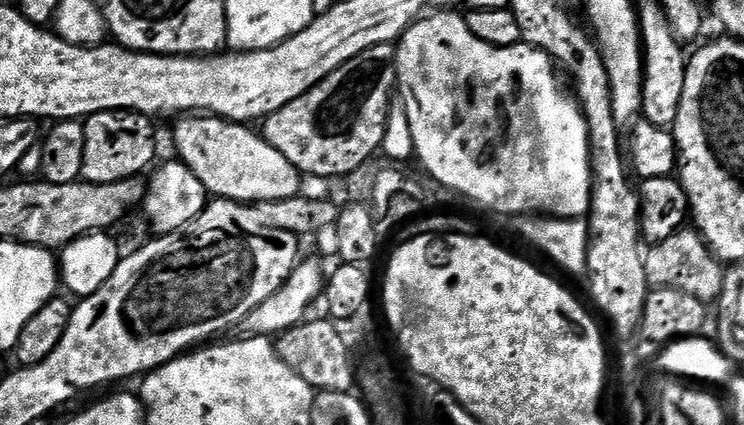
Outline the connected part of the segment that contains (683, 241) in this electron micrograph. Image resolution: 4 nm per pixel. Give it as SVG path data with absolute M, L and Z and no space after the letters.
M695 227L680 228L670 238L662 238L662 242L651 245L644 252L646 278L652 288L673 288L686 294L694 294L694 298L711 302L724 292L725 265L710 250L710 246Z

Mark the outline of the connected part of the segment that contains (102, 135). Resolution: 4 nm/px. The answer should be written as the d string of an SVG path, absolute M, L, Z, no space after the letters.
M121 110L118 112L99 112L84 120L84 129L86 130L86 158L82 158L82 177L89 184L113 184L123 180L131 180L141 175L140 171L151 162L156 156L156 132L152 129L153 121L149 117L141 116L138 112Z

